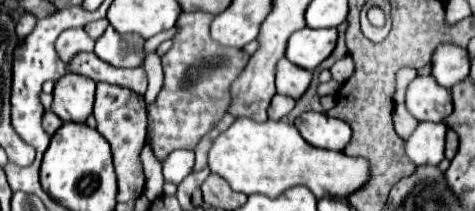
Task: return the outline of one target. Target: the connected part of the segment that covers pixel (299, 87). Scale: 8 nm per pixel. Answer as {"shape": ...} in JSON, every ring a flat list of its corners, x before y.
{"shape":[[282,57,276,65,276,89,282,95,290,95,298,99,310,85,312,73,290,63,286,57]]}

